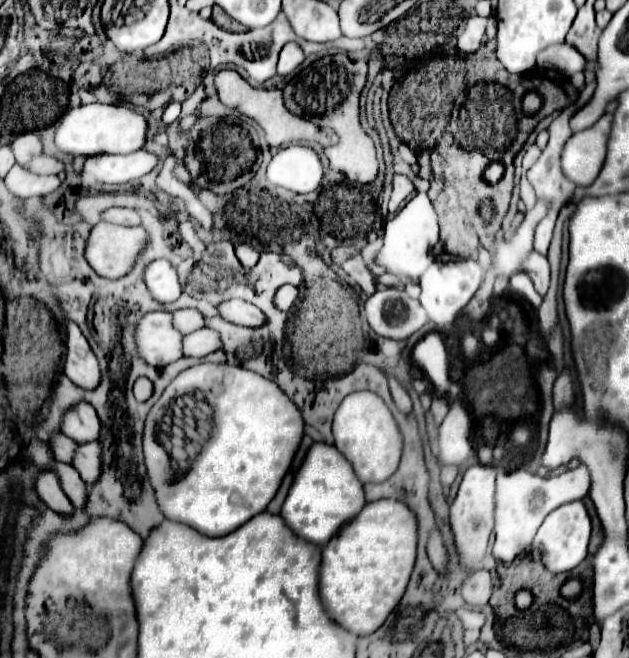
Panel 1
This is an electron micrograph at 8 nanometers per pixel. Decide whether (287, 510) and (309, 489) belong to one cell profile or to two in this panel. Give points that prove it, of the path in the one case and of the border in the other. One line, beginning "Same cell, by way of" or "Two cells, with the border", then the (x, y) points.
Same cell, by way of (289, 507)

